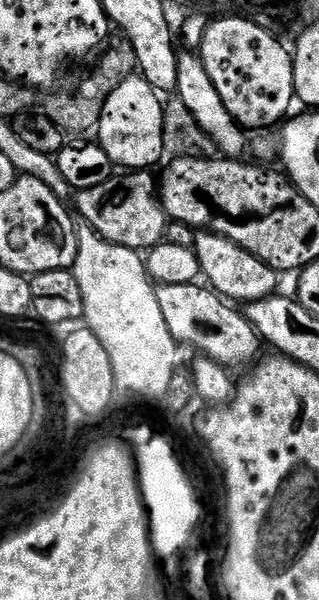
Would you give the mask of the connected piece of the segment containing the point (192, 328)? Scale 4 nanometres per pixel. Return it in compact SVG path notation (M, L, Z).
M174 283L156 285L156 294L158 307L162 307L162 315L166 318L166 327L170 327L170 335L181 346L189 345L197 349L197 354L214 359L225 367L251 366L261 356L262 342L256 328L247 321L239 308L233 307L211 288L200 283Z

